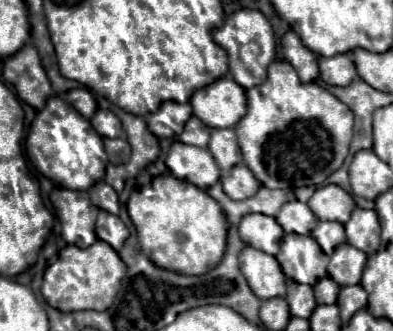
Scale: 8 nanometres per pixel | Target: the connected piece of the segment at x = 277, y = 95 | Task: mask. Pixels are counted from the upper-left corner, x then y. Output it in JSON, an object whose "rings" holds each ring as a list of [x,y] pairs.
{"rings":[[[275,60],[267,68],[267,80],[261,86],[247,90],[247,114],[235,126],[243,160],[255,178],[267,188],[299,188],[299,186],[319,186],[335,170],[341,168],[345,156],[349,154],[349,144],[353,138],[353,114],[327,92],[317,82],[299,82],[293,66],[285,60]]]}

